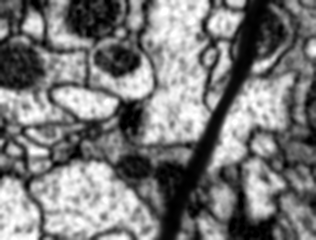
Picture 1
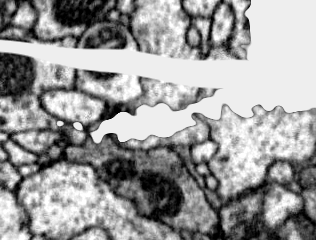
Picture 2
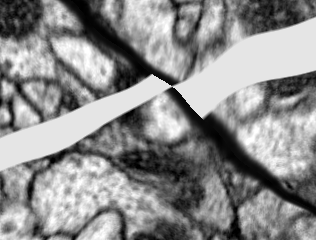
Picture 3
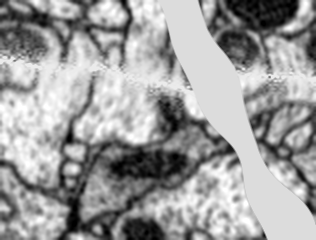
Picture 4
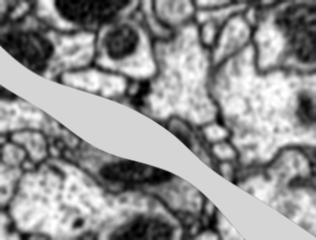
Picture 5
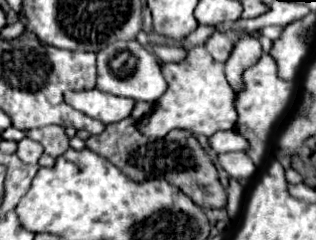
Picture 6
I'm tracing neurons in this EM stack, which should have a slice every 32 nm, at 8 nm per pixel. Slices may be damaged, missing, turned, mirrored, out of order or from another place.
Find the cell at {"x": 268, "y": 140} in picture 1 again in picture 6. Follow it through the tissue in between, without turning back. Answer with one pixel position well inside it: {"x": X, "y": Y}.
{"x": 255, "y": 219}

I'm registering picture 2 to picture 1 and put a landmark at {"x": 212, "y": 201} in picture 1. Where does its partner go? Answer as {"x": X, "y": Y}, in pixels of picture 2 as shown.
{"x": 229, "y": 223}

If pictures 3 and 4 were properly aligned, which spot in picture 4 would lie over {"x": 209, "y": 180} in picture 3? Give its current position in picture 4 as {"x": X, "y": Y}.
{"x": 102, "y": 179}

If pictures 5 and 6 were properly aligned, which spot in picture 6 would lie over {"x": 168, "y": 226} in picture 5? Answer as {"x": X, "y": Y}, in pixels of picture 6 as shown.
{"x": 193, "y": 225}

